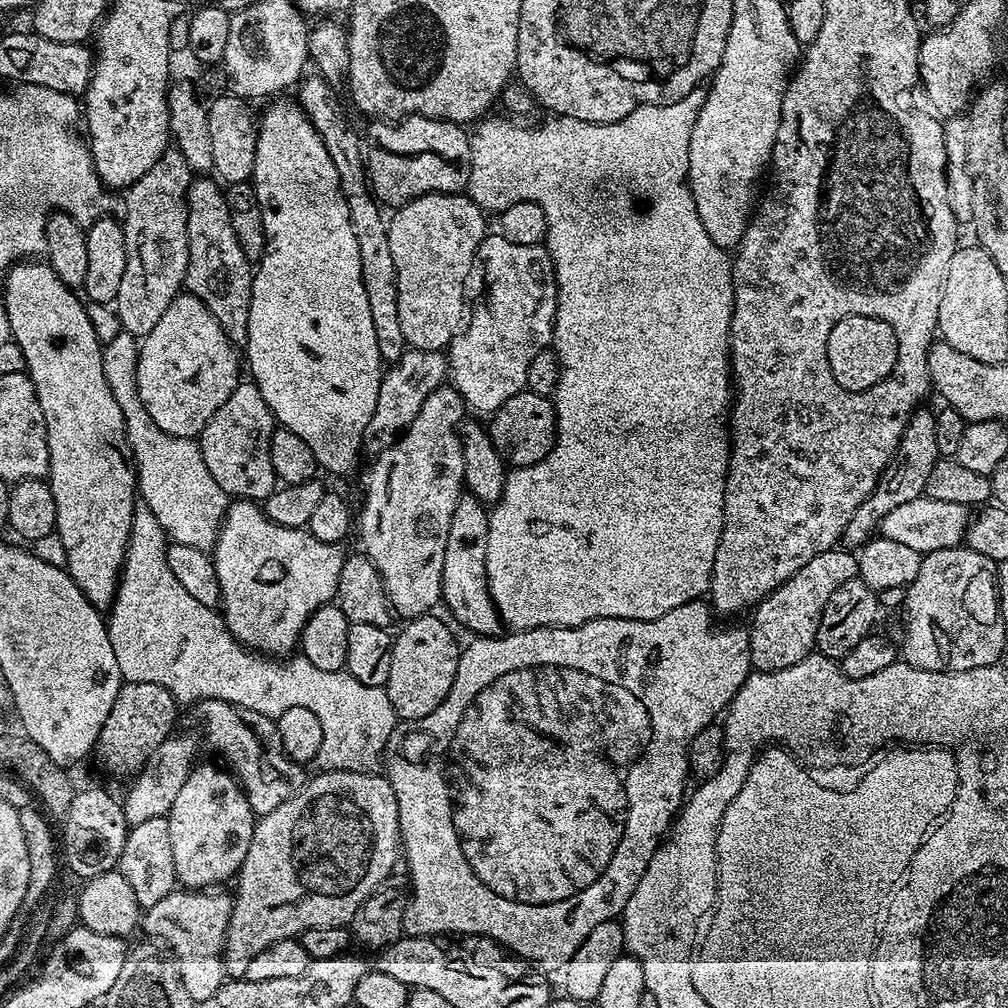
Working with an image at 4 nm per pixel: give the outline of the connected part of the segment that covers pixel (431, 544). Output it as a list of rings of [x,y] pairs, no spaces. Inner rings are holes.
[[[441,386],[422,402],[422,410],[418,410],[418,416],[410,422],[407,430],[395,440],[386,451],[371,461],[372,473],[368,476],[368,493],[364,496],[364,509],[358,512],[358,532],[360,528],[360,544],[363,555],[367,556],[378,570],[384,583],[384,593],[388,595],[388,602],[397,617],[411,618],[414,616],[426,616],[433,611],[435,604],[441,603],[442,597],[442,561],[446,558],[446,534],[450,534],[450,518],[454,518],[454,506],[458,506],[458,498],[462,495],[464,488],[464,459],[462,458],[462,446],[460,445],[460,434],[462,425],[465,423],[466,405],[459,392],[451,386]]]

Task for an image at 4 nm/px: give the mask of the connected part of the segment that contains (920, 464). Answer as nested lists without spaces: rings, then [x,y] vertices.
[[[913,411],[908,417],[908,425],[902,434],[902,438],[896,447],[896,454],[892,461],[884,468],[884,473],[878,478],[874,490],[854,510],[854,518],[846,522],[846,530],[842,541],[843,547],[848,550],[859,550],[877,535],[882,518],[890,514],[897,506],[903,506],[905,502],[914,502],[914,498],[924,495],[924,487],[930,470],[934,470],[934,462],[941,460],[941,454],[938,450],[938,441],[934,438],[935,415],[930,411]]]

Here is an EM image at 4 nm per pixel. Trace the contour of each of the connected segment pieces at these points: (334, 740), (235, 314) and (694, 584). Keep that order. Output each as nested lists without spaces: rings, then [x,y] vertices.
[[[143,506],[137,507],[136,512],[132,515],[132,537],[128,540],[128,551],[124,557],[124,571],[120,574],[120,584],[116,587],[116,597],[113,598],[110,611],[106,616],[110,646],[114,646],[114,658],[118,661],[118,670],[121,677],[127,682],[154,682],[154,686],[166,686],[166,690],[170,690],[170,694],[177,702],[184,696],[193,696],[197,702],[224,700],[234,707],[256,710],[260,714],[273,718],[279,716],[282,710],[290,710],[290,706],[306,706],[306,710],[312,711],[318,718],[318,722],[322,722],[322,746],[318,750],[314,761],[315,767],[318,766],[317,769],[331,770],[333,772],[370,772],[379,769],[382,764],[384,747],[388,745],[390,734],[398,723],[394,706],[390,706],[390,698],[387,691],[384,688],[362,686],[362,682],[358,682],[358,678],[354,678],[346,670],[338,672],[334,670],[318,670],[318,666],[313,666],[302,654],[296,654],[291,658],[284,659],[269,658],[239,644],[230,634],[227,626],[224,625],[223,615],[216,608],[202,606],[202,602],[198,602],[198,598],[194,598],[190,594],[190,590],[186,590],[186,586],[182,586],[182,582],[178,582],[178,578],[174,578],[174,573],[170,570],[170,562],[168,561],[169,543],[170,541],[165,536],[162,526],[158,526],[158,518],[154,518],[154,514],[150,514],[148,508]]]
[[[212,178],[193,179],[188,188],[186,238],[190,246],[190,258],[184,288],[191,295],[197,296],[206,310],[214,314],[214,318],[218,318],[229,342],[234,346],[244,346],[248,342],[254,264],[246,258],[246,254],[242,254],[242,246],[238,246],[234,225],[230,223],[224,188],[215,179],[208,179]]]
[[[695,88],[686,98],[678,98],[673,104],[654,106],[647,104],[638,110],[631,112],[626,118],[622,118],[613,124],[591,124],[574,118],[556,116],[548,118],[545,124],[515,124],[512,120],[488,120],[484,118],[475,125],[476,133],[471,133],[470,139],[470,178],[466,189],[467,195],[473,198],[489,196],[490,199],[500,199],[500,202],[538,202],[546,213],[548,229],[544,235],[544,244],[547,247],[552,265],[556,271],[556,325],[552,328],[551,347],[554,349],[560,363],[560,377],[556,383],[556,391],[551,397],[552,405],[556,407],[556,444],[542,458],[542,462],[531,464],[525,468],[512,468],[506,478],[506,486],[502,490],[502,498],[497,500],[488,514],[488,537],[486,538],[486,574],[488,575],[488,589],[492,595],[492,601],[500,611],[501,621],[509,624],[509,629],[523,630],[525,628],[577,628],[587,620],[598,618],[622,618],[623,620],[649,620],[650,618],[662,618],[674,610],[674,606],[682,606],[691,600],[699,600],[709,591],[714,570],[714,554],[718,554],[718,542],[722,538],[722,526],[724,525],[724,487],[728,477],[728,450],[730,440],[726,432],[726,417],[730,412],[730,401],[734,395],[732,386],[732,374],[728,359],[728,335],[730,334],[730,322],[734,310],[734,290],[732,289],[732,260],[729,253],[719,248],[706,234],[706,226],[702,226],[702,218],[698,218],[692,191],[688,189],[688,147],[690,146],[690,134],[694,122],[698,118],[700,108],[704,104],[705,89]]]

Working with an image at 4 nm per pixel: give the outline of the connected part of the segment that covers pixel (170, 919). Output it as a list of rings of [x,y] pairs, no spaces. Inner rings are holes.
[[[173,890],[162,902],[147,908],[142,916],[143,931],[148,931],[153,941],[165,940],[172,947],[171,955],[180,972],[182,986],[186,986],[186,994],[197,1002],[210,998],[226,979],[222,953],[232,913],[232,896],[220,891],[224,890]]]

